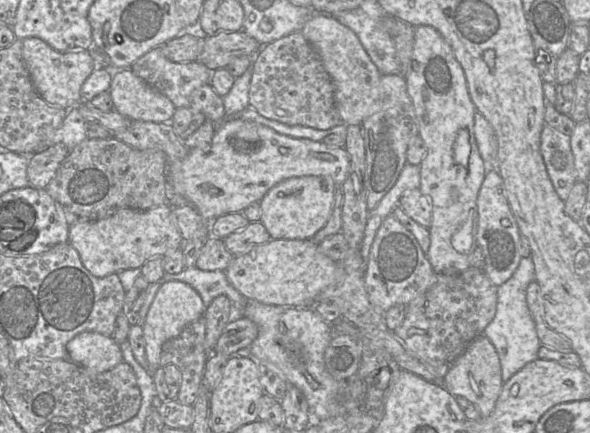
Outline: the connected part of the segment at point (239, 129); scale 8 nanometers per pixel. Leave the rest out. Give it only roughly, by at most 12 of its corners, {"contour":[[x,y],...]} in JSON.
{"contour":[[247,120],[217,127],[167,183],[210,225],[278,183],[329,176],[344,148]]}

